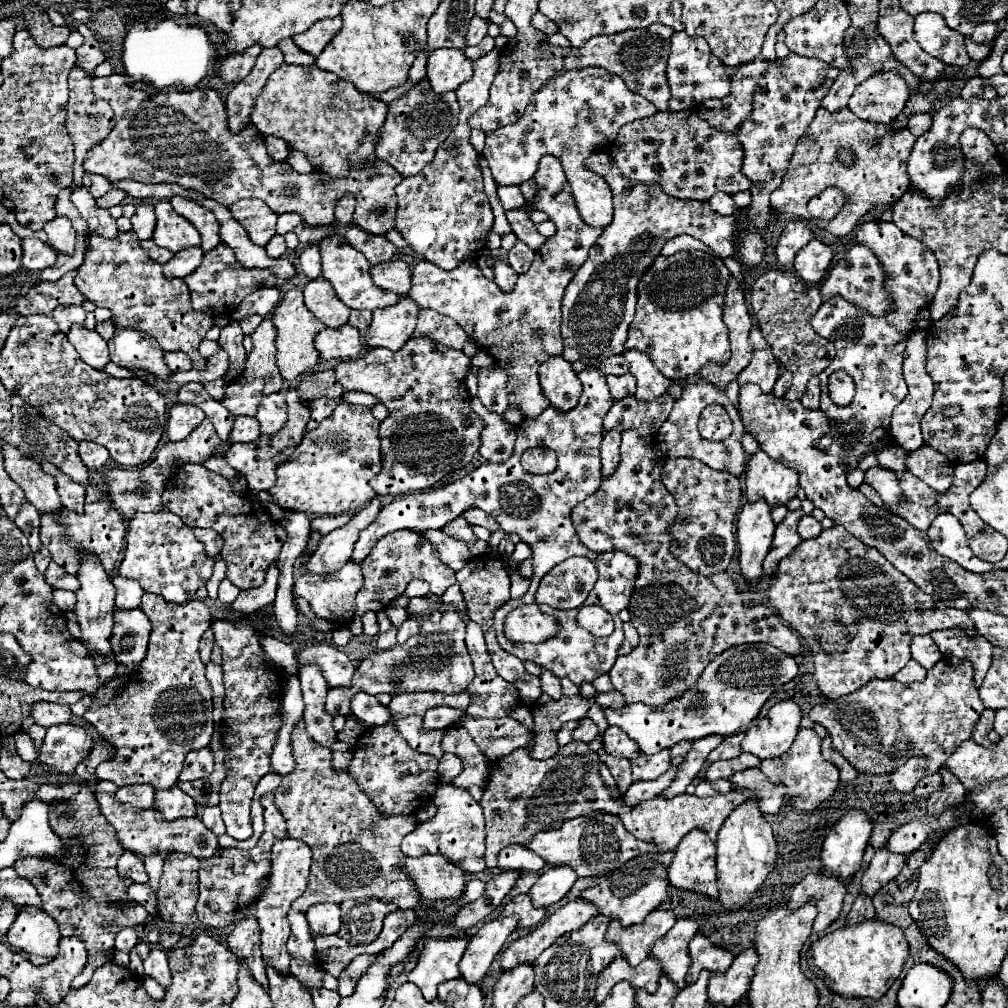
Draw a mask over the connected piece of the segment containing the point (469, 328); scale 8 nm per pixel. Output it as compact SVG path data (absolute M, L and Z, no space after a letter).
M544 155L534 179L536 183L540 183L536 209L544 211L558 227L558 231L542 245L540 251L536 251L532 267L528 269L528 273L518 277L516 289L512 293L502 293L494 281L486 279L478 263L462 263L462 267L444 271L428 261L420 261L414 267L412 287L408 291L408 297L414 299L418 307L434 309L452 317L480 349L484 349L498 361L498 367L506 369L510 379L510 405L520 407L528 419L538 417L550 405L540 391L538 367L548 357L562 353L560 295L564 295L564 287L588 259L588 249L602 233L602 229L588 227L580 219L576 203L572 199L572 191L556 157Z

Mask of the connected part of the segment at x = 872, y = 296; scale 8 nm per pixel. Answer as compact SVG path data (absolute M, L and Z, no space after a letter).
M854 245L830 271L830 275L824 279L824 283L820 285L820 293L822 293L822 303L840 295L842 299L850 301L852 305L856 305L858 309L866 311L872 317L884 317L890 311L894 311L894 299L892 295L884 289L884 279L886 279L886 271L882 267L882 263L878 261L878 257L864 245Z

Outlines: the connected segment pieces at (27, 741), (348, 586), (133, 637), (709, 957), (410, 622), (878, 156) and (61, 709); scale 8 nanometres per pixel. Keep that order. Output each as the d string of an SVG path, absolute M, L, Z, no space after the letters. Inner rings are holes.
M18 733L16 737L16 751L18 751L18 755L24 759L24 761L28 761L28 763L32 763L32 761L36 761L36 747L34 747L34 741L26 735L26 733Z
M348 561L340 571L336 571L336 575L312 575L312 573L304 573L296 583L294 583L294 595L296 597L304 597L310 605L312 611L326 619L332 621L336 625L348 625L354 619L354 607L356 607L356 593L362 589L362 571L360 565Z
M140 607L116 609L114 611L114 631L110 639L116 661L124 663L130 671L140 667L140 661L146 655L150 631L152 631L152 623Z
M700 933L690 941L688 955L692 959L692 965L690 965L688 975L686 975L686 983L688 985L696 983L696 979L698 979L698 975L700 975L702 969L706 969L710 973L724 973L724 971L728 971L728 967L732 965L732 959L734 959L730 951L714 947Z
M408 617L400 627L398 627L398 643L404 643L408 637L412 637L412 635L416 635L416 631L418 631L420 627L418 627L418 623L412 619L412 617Z
M820 107L820 111L816 111L814 121L808 125L808 131L796 145L782 187L778 187L772 193L772 207L778 213L790 213L802 219L812 219L812 215L808 215L806 209L808 201L822 193L826 187L838 187L848 197L844 209L836 217L820 221L818 225L830 231L832 235L844 237L856 227L854 223L858 223L866 213L878 207L894 205L908 191L910 179L906 167L914 143L916 137L908 129L892 135L892 131L888 131L888 125L866 123L864 119L852 115L850 109L828 113ZM838 147L850 147L854 151L856 159L852 167L844 167L842 163L838 163Z
M36 703L32 709L32 717L36 719L38 725L52 727L52 725L62 725L70 723L72 711L68 705L58 705L58 703Z

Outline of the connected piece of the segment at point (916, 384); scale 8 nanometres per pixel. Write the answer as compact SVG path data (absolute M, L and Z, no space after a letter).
M914 331L904 349L904 381L908 385L908 395L906 399L896 407L892 415L890 433L896 444L906 451L912 452L924 445L920 422L924 413L930 409L932 395L934 395L934 383L932 377L926 373L926 333L924 331Z

